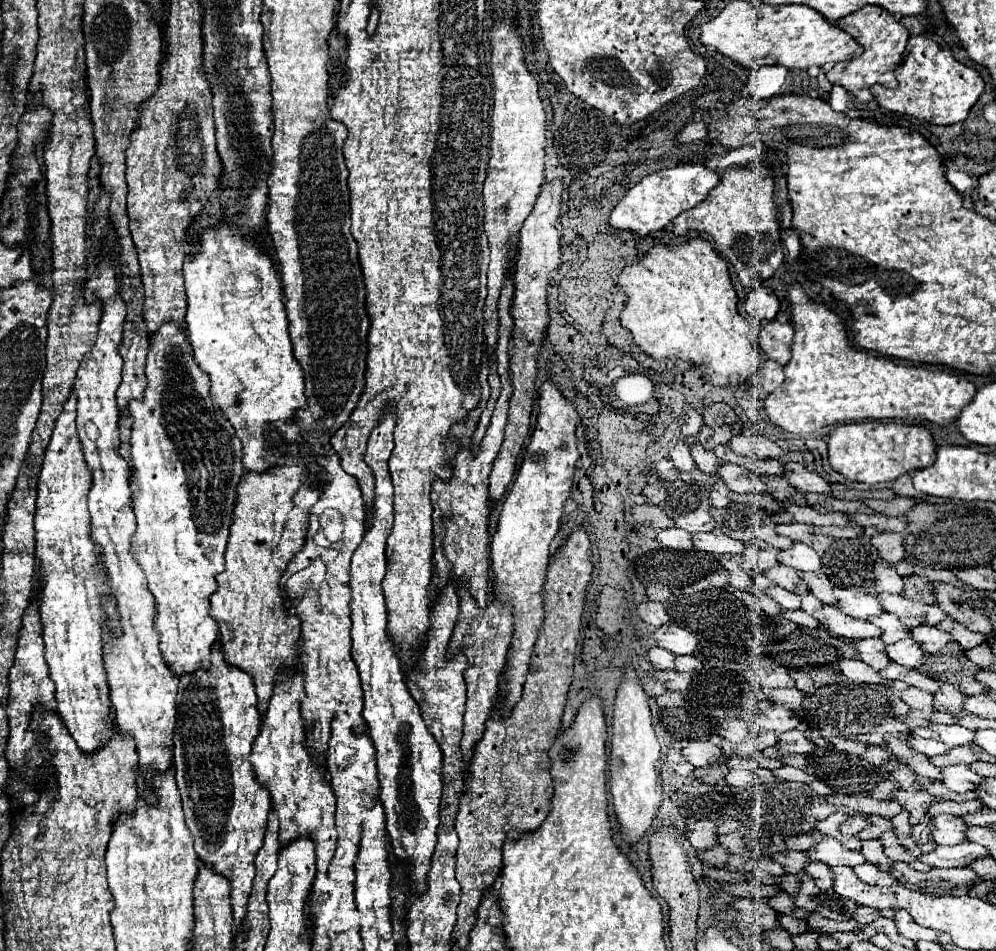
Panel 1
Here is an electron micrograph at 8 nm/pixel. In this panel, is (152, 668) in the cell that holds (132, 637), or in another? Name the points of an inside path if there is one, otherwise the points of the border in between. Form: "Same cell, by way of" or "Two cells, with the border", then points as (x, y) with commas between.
Same cell, by way of (141, 662), (144, 676)

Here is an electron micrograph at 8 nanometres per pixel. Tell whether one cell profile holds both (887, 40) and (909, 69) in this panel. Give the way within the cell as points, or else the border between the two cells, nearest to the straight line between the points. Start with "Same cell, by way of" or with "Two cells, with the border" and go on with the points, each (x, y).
Two cells, with the border (896, 78), (894, 72), (895, 69), (897, 69), (897, 67), (902, 63), (910, 36)

